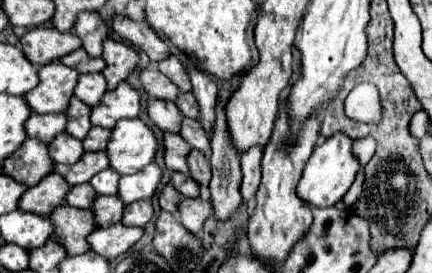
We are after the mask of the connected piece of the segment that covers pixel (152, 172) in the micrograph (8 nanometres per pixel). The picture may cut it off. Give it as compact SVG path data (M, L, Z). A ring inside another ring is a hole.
M150 163L140 173L124 175L120 179L118 195L128 205L138 199L150 199L154 193L158 193L162 187L162 169L156 163Z

